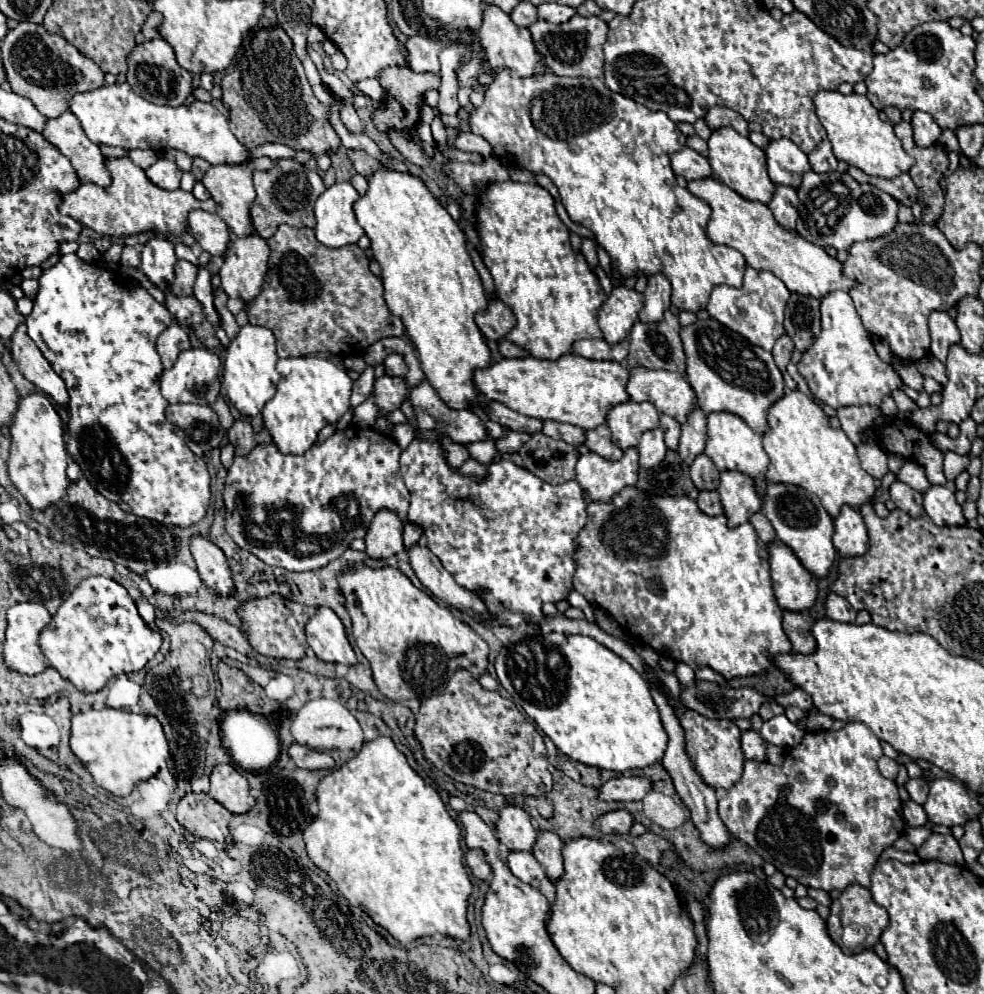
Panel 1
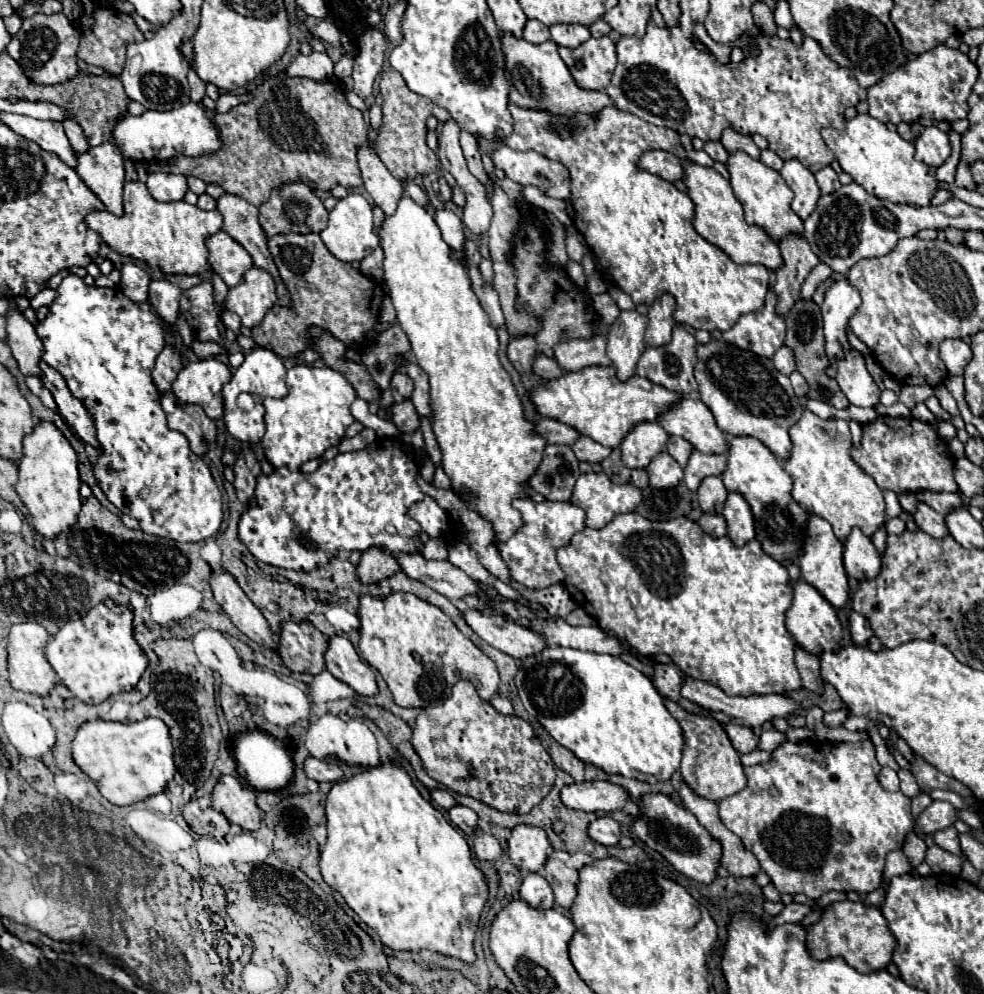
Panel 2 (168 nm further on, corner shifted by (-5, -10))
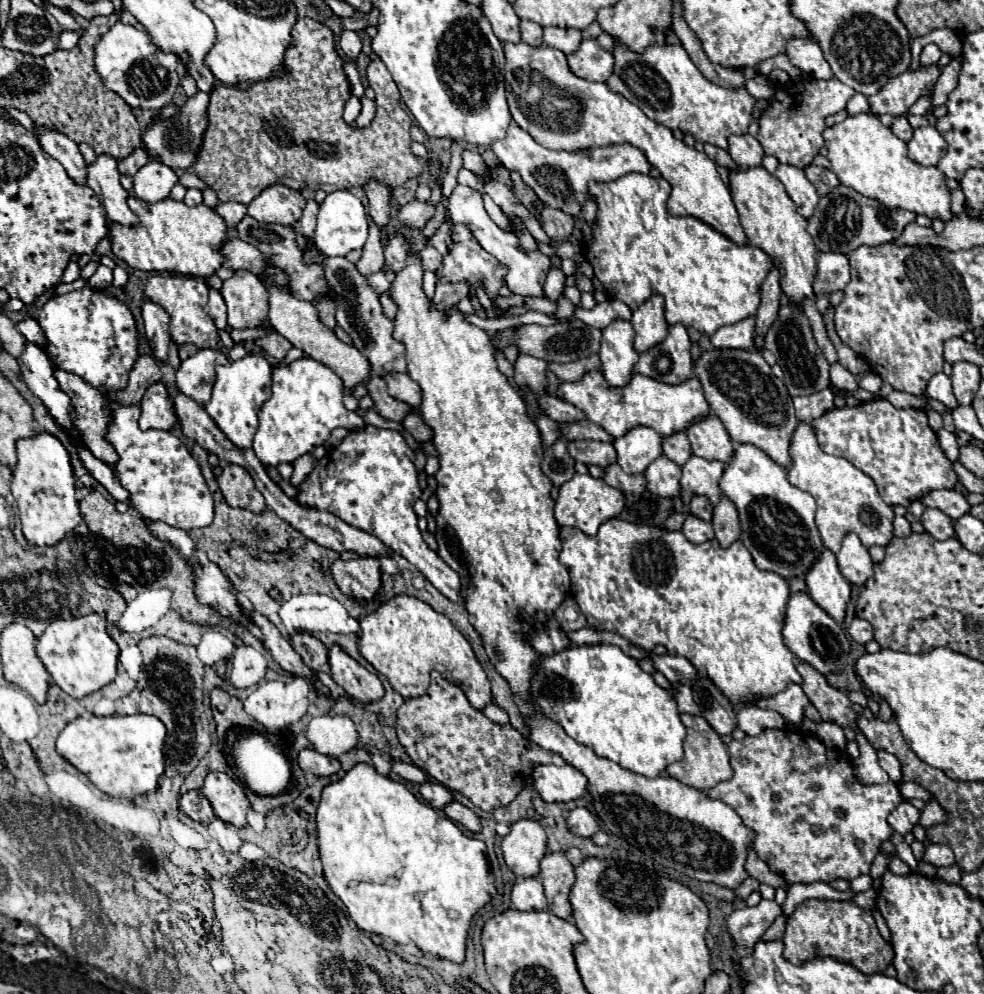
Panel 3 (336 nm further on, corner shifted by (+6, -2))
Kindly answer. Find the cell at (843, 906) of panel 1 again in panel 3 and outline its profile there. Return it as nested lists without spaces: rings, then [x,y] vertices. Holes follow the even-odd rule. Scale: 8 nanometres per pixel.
[[[806,900],[792,916],[788,916],[784,932],[784,958],[792,964],[802,964],[816,956],[832,956],[840,962],[856,966],[864,974],[884,972],[894,958],[890,942],[886,942],[876,928],[870,910],[860,908],[854,902],[834,900]]]

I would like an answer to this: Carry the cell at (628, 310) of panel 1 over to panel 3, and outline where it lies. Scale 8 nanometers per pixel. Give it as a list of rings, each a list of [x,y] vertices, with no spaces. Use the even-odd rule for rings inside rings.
[[[614,320],[610,326],[602,330],[600,342],[600,360],[602,360],[602,374],[610,386],[624,386],[630,376],[632,368],[638,360],[638,352],[632,346],[634,328],[630,320]]]

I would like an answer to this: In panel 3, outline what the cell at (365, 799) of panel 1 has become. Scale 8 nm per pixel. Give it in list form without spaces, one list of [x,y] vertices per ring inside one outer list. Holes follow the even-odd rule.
[[[356,764],[352,770],[346,772],[344,778],[330,782],[324,786],[322,790],[322,800],[318,806],[318,814],[316,814],[316,826],[318,826],[318,850],[320,850],[320,860],[322,860],[322,868],[324,868],[324,878],[330,886],[330,890],[344,902],[344,906],[348,908],[350,918],[366,932],[370,934],[378,934],[378,936],[386,936],[392,938],[398,944],[408,944],[414,942],[420,950],[424,952],[432,952],[440,958],[446,958],[450,962],[464,962],[464,952],[466,952],[466,936],[468,936],[468,928],[472,924],[474,914],[496,894],[496,886],[494,886],[494,876],[488,868],[486,856],[484,856],[484,842],[466,836],[452,820],[448,820],[446,816],[440,816],[432,806],[420,802],[404,784],[382,776],[376,772],[374,766],[370,764]]]

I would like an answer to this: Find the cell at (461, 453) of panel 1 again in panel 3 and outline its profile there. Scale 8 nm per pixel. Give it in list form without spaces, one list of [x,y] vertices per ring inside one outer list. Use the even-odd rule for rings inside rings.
[[[390,372],[384,376],[386,384],[388,384],[388,394],[400,402],[406,402],[412,410],[420,408],[420,386],[408,376],[408,374],[400,374],[400,372]]]

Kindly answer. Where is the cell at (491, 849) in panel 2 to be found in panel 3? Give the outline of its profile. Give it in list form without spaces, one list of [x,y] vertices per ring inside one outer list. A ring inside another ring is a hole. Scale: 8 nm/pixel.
[[[452,802],[452,804],[448,804],[448,806],[444,808],[444,814],[446,814],[450,820],[462,824],[466,830],[474,832],[474,834],[476,834],[476,832],[482,832],[480,818],[478,818],[470,808],[462,806],[460,802]]]

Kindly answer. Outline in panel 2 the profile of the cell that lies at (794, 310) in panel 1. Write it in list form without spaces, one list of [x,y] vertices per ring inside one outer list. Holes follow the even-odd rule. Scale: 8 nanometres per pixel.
[[[799,300],[789,316],[785,318],[787,324],[787,336],[785,336],[785,346],[793,350],[795,356],[795,364],[797,364],[797,372],[807,380],[809,390],[807,390],[807,398],[811,400],[819,400],[825,404],[831,404],[835,408],[847,408],[849,402],[843,396],[839,384],[835,380],[831,380],[825,370],[829,366],[827,354],[825,354],[825,338],[823,338],[823,320],[821,320],[821,310],[813,300]]]

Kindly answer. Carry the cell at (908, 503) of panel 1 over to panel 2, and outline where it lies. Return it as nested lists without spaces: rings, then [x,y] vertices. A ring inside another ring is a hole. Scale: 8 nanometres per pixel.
[[[923,502],[917,506],[915,522],[917,522],[917,526],[919,526],[925,534],[929,534],[929,536],[933,536],[933,538],[943,538],[943,536],[949,534],[949,532],[947,532],[947,524],[943,524],[943,516],[937,514],[933,508],[929,508],[929,506],[923,504]]]

